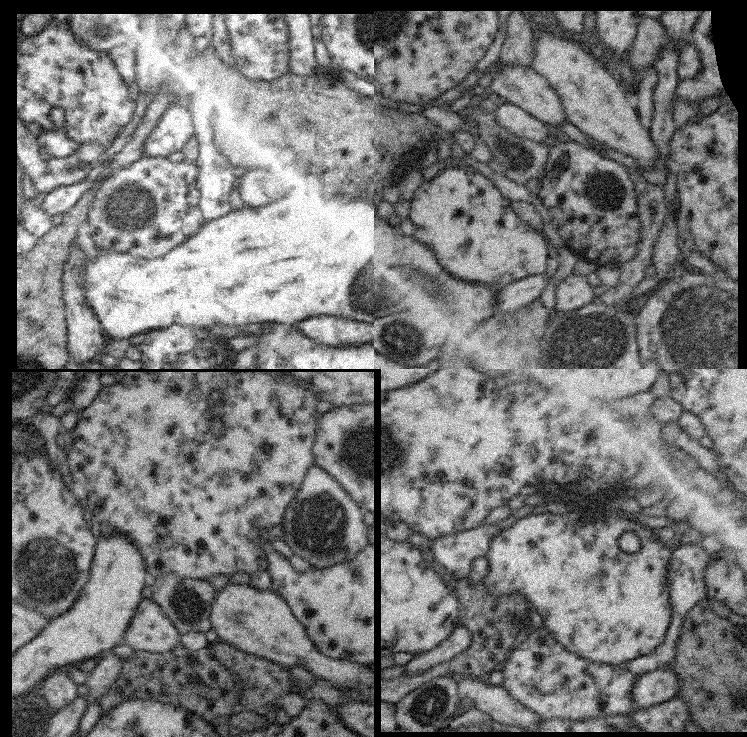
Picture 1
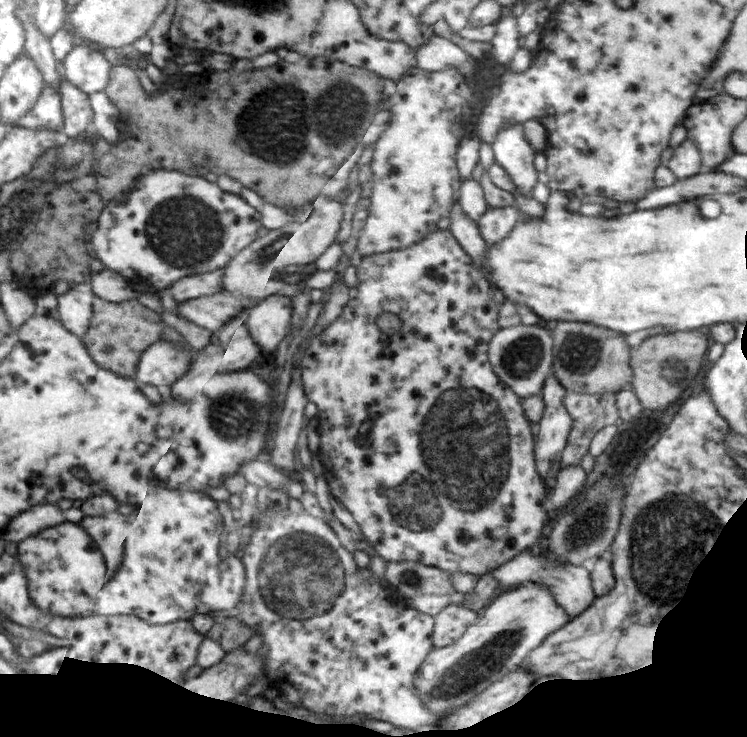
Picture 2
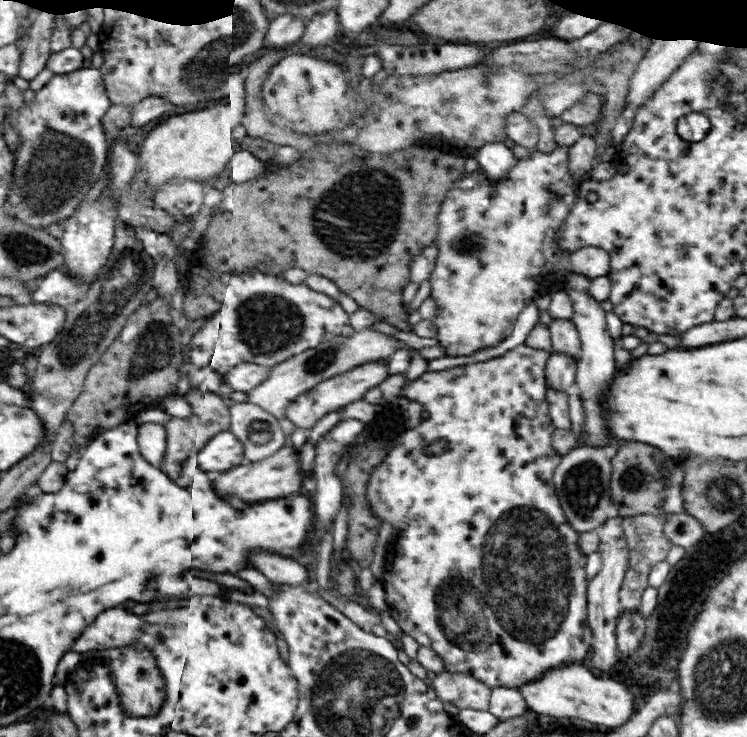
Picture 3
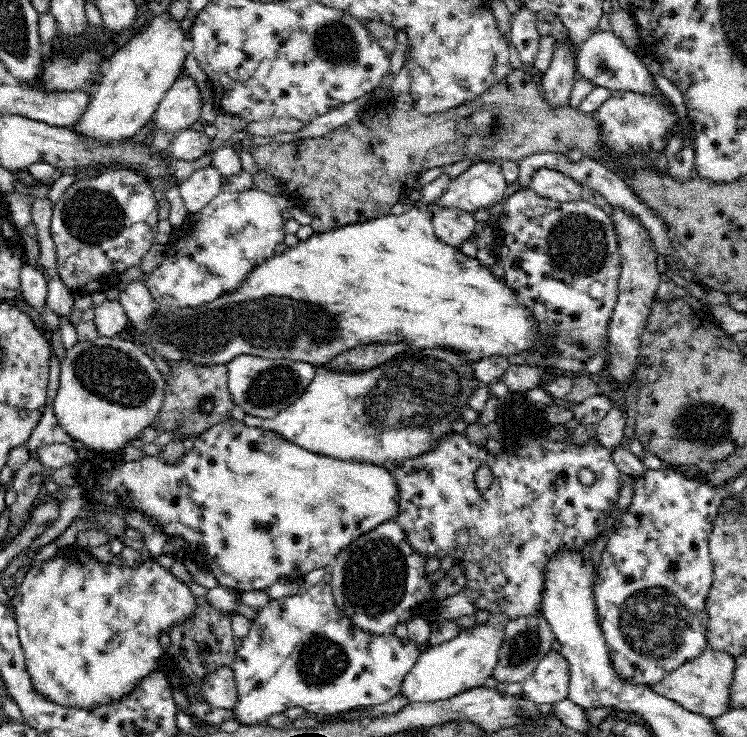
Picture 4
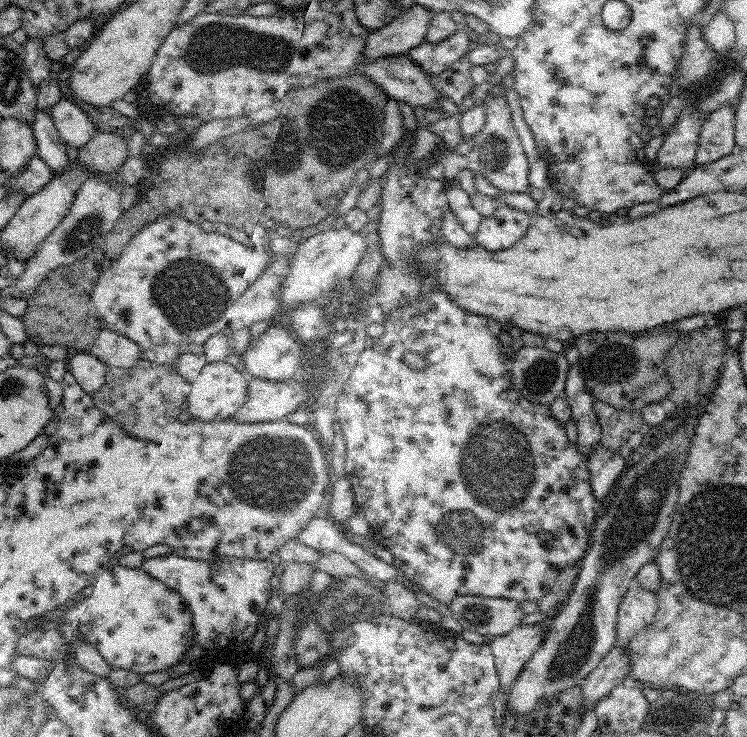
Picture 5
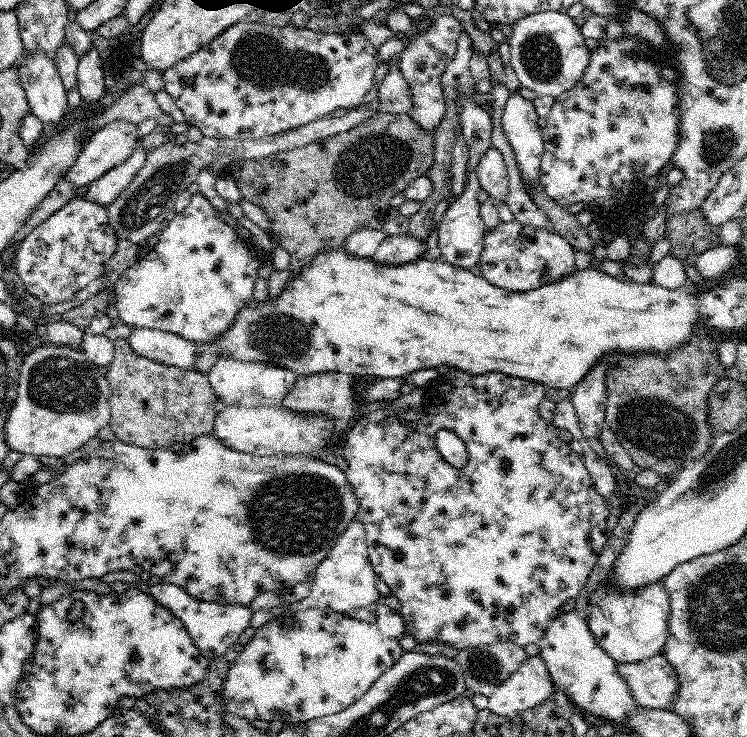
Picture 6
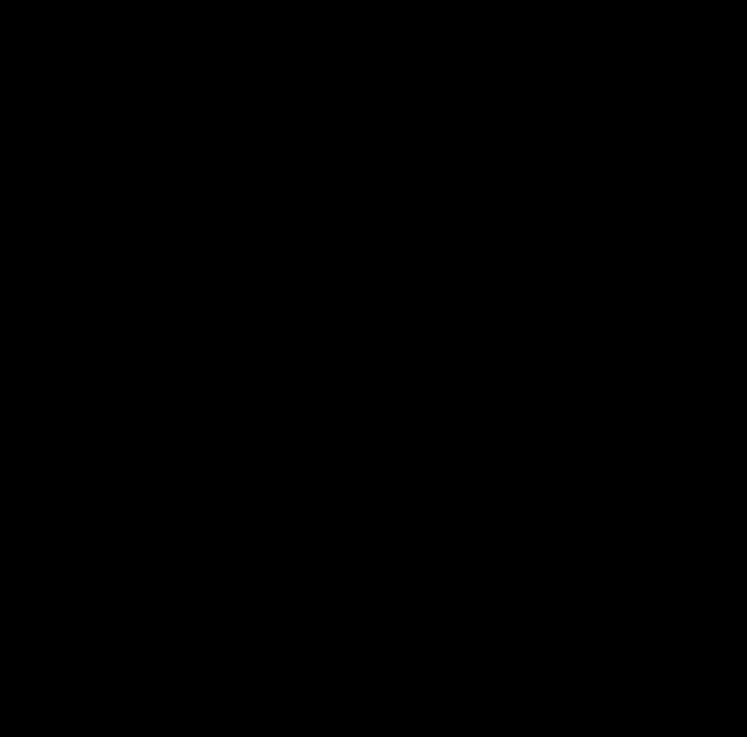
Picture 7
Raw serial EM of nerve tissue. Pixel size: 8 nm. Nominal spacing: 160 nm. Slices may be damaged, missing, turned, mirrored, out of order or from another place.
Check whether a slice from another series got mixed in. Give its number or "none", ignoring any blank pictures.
none

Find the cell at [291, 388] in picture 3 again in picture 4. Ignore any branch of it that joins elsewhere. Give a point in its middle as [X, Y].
[452, 226]

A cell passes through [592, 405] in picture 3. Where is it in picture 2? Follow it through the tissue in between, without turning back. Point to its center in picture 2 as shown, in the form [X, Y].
[510, 149]

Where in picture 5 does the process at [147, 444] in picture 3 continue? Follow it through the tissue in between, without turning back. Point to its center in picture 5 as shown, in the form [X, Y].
[90, 373]

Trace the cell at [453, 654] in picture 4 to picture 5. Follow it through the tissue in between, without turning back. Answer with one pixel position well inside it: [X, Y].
[322, 714]

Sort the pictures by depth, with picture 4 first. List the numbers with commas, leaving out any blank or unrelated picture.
4, 1, 6, 5, 2, 3

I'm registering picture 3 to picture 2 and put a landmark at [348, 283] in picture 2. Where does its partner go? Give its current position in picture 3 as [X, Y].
[409, 403]

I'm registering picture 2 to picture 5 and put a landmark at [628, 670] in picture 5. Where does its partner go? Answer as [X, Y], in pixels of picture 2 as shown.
[567, 660]

